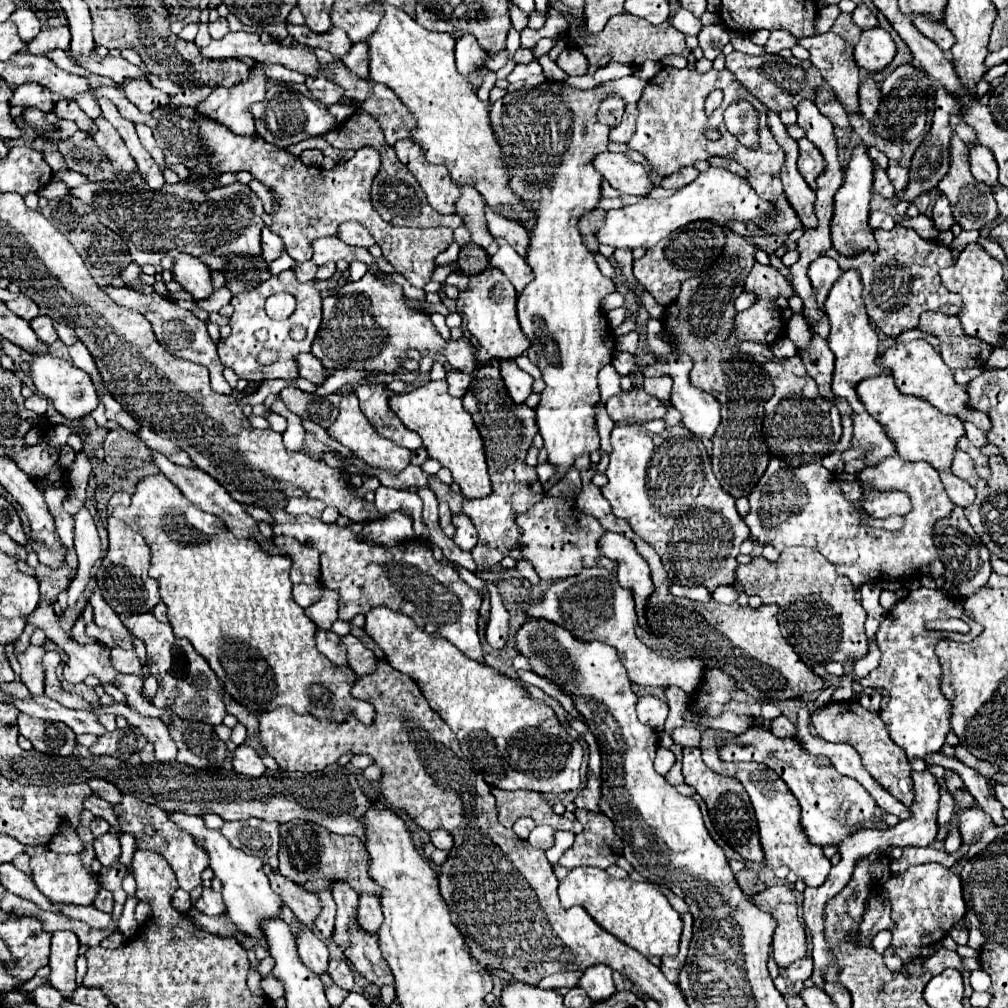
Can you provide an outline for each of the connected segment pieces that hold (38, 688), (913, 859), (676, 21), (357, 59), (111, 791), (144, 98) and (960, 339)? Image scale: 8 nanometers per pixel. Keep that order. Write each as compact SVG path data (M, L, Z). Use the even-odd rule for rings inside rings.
M29 646L27 652L17 656L21 664L21 680L33 696L43 694L43 684L45 684L45 672L41 666L43 656L45 656L43 646Z
M961 844L961 848L957 852L945 852L945 850L937 850L937 848L931 848L931 846L925 846L925 848L903 848L903 856L899 860L893 860L891 862L891 876L899 876L903 874L909 866L915 866L915 864L927 864L927 862L937 862L937 864L943 864L947 868L955 866L963 856L967 854L967 846Z
M681 8L681 10L671 18L671 24L673 24L677 30L681 30L683 34L689 34L689 36L697 36L697 34L701 32L701 28L703 28L701 20L695 18L691 12L687 12L685 8Z
M359 42L359 44L353 44L353 48L349 50L349 54L343 58L345 66L359 74L361 78L367 78L369 76L369 68L367 68L367 42Z
M101 778L89 780L89 788L93 790L95 796L99 796L111 804L119 804L119 800L121 800L121 792L113 784L109 784L107 780L101 780Z
M129 80L127 84L121 84L127 98L141 110L151 112L157 106L169 104L169 96L157 88L153 88L147 80Z
M935 312L921 314L921 332L933 334L941 340L941 358L949 368L967 368L985 364L991 346L967 336L959 324L959 316L945 316Z

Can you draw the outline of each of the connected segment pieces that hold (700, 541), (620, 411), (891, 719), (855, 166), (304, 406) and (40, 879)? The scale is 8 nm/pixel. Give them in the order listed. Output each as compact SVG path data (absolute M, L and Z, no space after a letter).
M619 426L611 432L611 462L605 472L609 484L601 488L603 496L611 504L611 512L617 518L625 518L633 532L641 536L667 564L667 574L673 584L681 586L705 586L709 592L715 592L717 586L737 584L737 554L745 538L749 538L749 528L735 508L735 498L729 492L723 492L713 470L711 458L701 444L687 428L677 426L671 432L649 434L643 426Z
M643 388L619 392L617 396L611 396L605 404L607 414L611 420L625 420L629 416L639 418L641 422L663 418L667 408L653 396L649 396Z
M919 588L905 596L903 602L899 602L883 620L879 632L877 632L877 646L881 650L881 662L879 666L867 676L857 680L864 688L887 688L891 698L887 706L881 710L881 720L887 724L891 740L907 752L909 758L923 758L927 754L939 752L945 736L951 732L949 716L951 716L951 704L943 696L939 680L941 680L941 664L935 656L935 644L943 640L945 636L951 636L949 632L929 632L925 630L927 620L937 618L961 618L963 622L969 622L971 632L967 636L957 634L959 642L971 642L979 632L983 632L983 626L973 622L965 610L961 598L949 596L943 590L929 590Z
M857 146L853 150L853 158L847 166L845 182L835 194L835 214L831 220L831 242L833 248L843 256L857 256L861 252L877 252L877 242L869 228L869 200L871 200L871 184L873 184L873 168L875 162L869 158L865 146Z
M295 386L285 388L279 396L293 414L301 418L309 418L319 426L323 426L325 430L333 424L333 412L339 412L339 400L341 400L339 394L319 398L315 394L301 392Z
M45 852L39 856L33 856L29 862L33 882L37 888L53 902L59 904L79 904L79 906L91 906L95 902L95 896L99 894L99 884L91 876L91 872L83 866L81 858L75 854L55 854L55 852Z

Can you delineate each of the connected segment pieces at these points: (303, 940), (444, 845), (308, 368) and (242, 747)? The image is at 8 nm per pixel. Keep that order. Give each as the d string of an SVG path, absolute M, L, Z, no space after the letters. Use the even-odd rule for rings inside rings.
M306 926L297 937L297 948L299 958L307 964L307 968L311 968L311 972L315 972L319 976L323 972L327 972L329 964L328 948Z
M433 830L431 832L431 844L439 850L451 850L453 848L453 836L445 830Z
M301 354L297 358L297 364L299 364L299 376L307 378L311 384L323 384L327 376L331 376L331 372L327 372L323 364L319 364L319 360L315 360L315 356L311 354Z
M239 744L233 750L233 768L239 774L247 774L253 778L263 776L263 772L265 772L265 764L263 764L261 756L249 744Z

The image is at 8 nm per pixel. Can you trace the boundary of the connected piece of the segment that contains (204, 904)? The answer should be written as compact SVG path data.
M205 888L201 898L193 904L195 910L199 910L201 914L207 914L207 916L221 916L225 912L225 904L221 900L221 892L215 892L211 888Z

